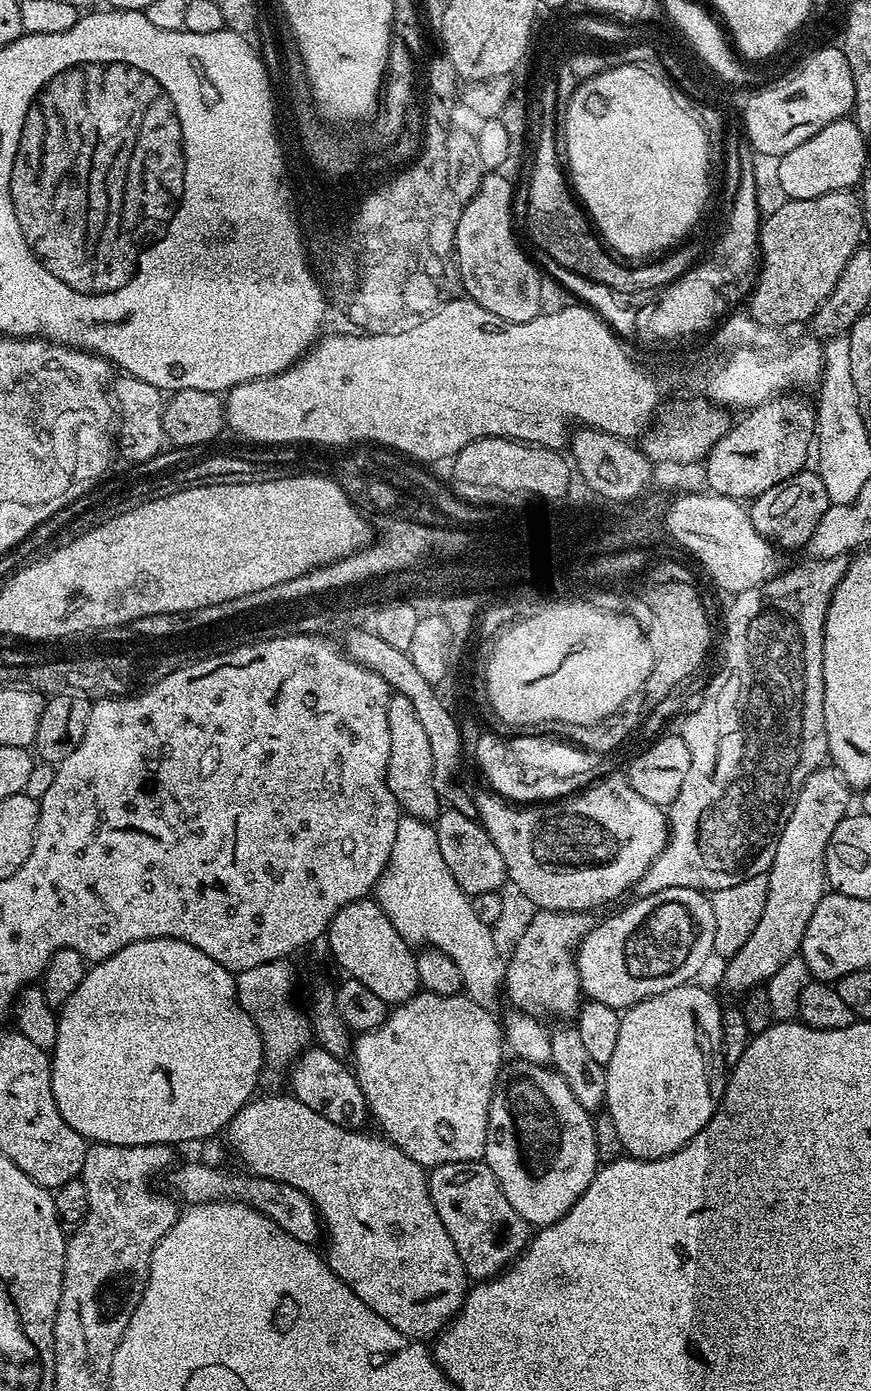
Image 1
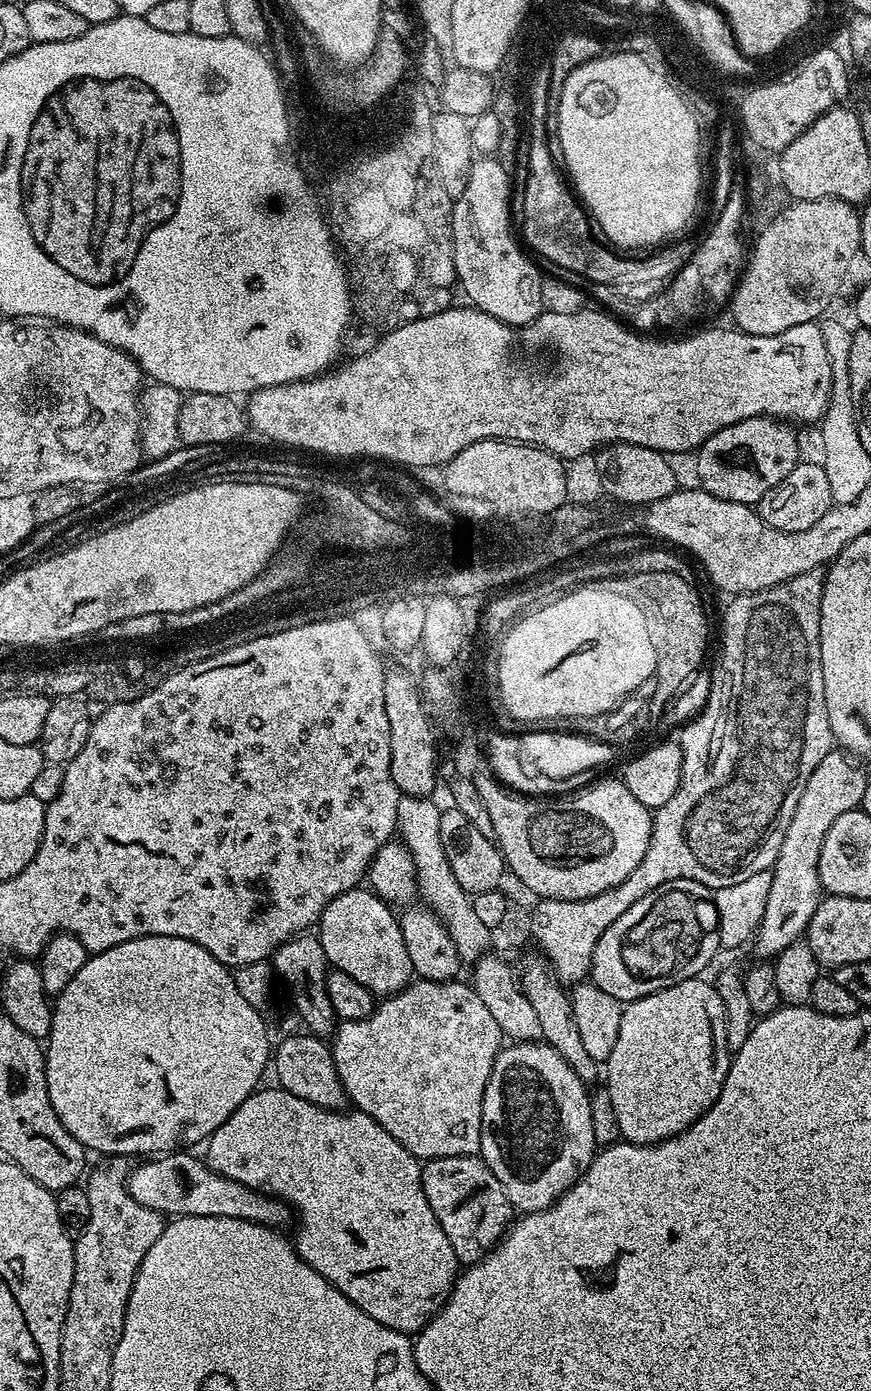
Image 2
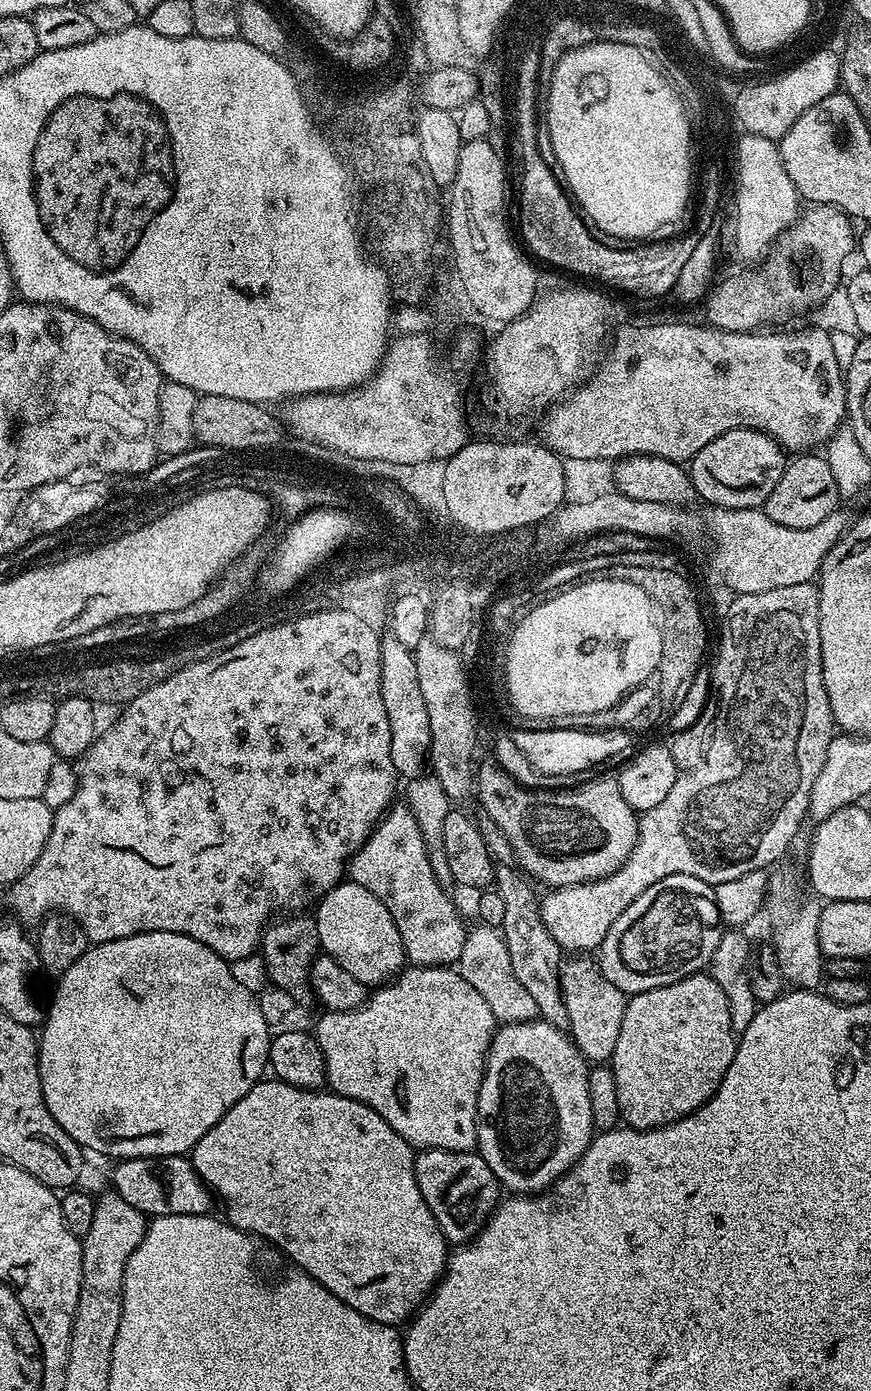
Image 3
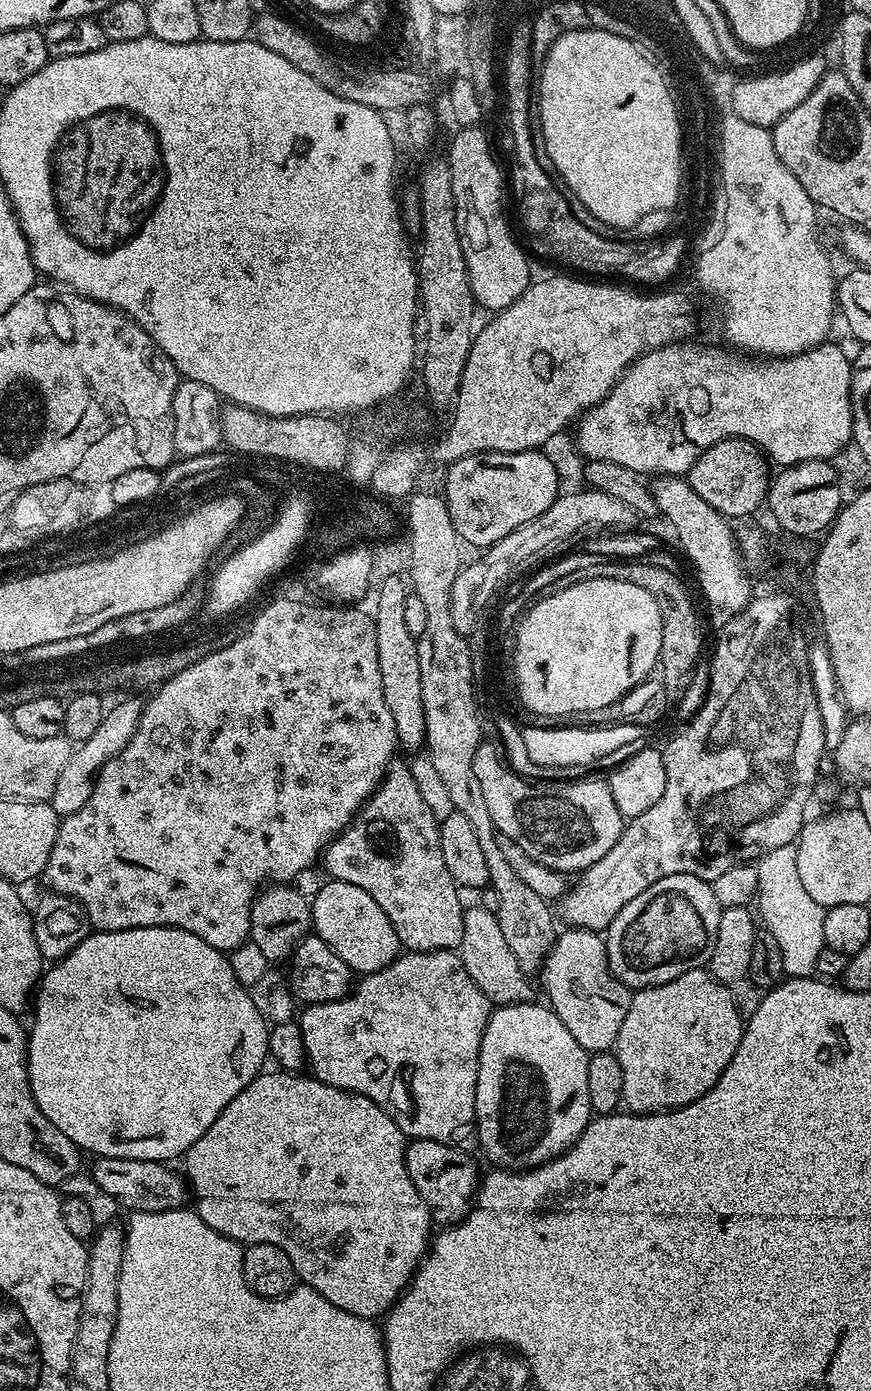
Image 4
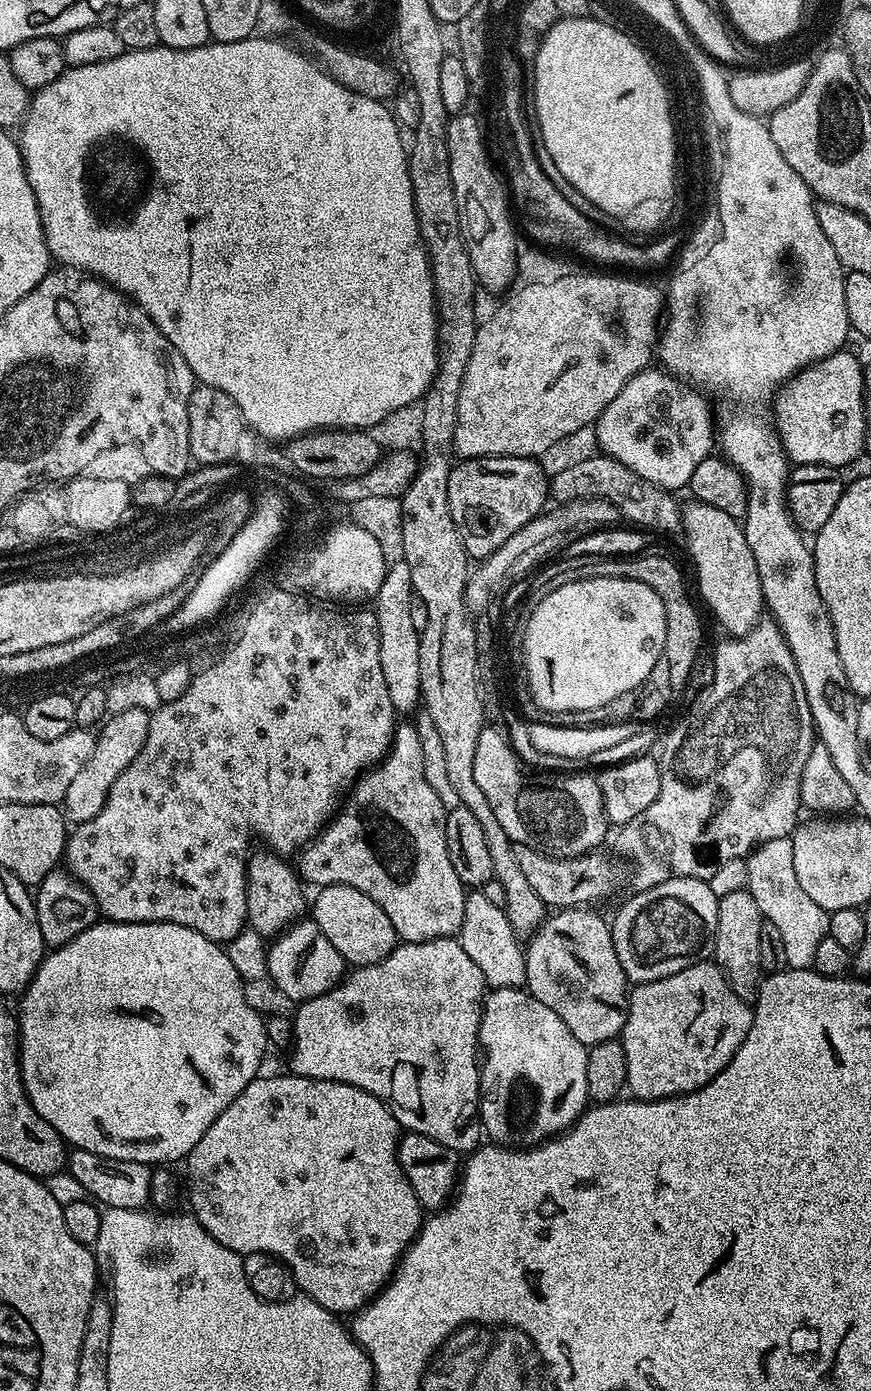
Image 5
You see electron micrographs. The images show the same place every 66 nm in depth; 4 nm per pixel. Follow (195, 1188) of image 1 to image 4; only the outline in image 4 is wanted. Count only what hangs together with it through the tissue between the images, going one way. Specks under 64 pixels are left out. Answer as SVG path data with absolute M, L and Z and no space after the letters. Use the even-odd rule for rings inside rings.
M99 1157L90 1169L92 1181L112 1199L113 1205L134 1212L171 1212L185 1207L186 1180L167 1163L159 1160L135 1160L134 1158Z

